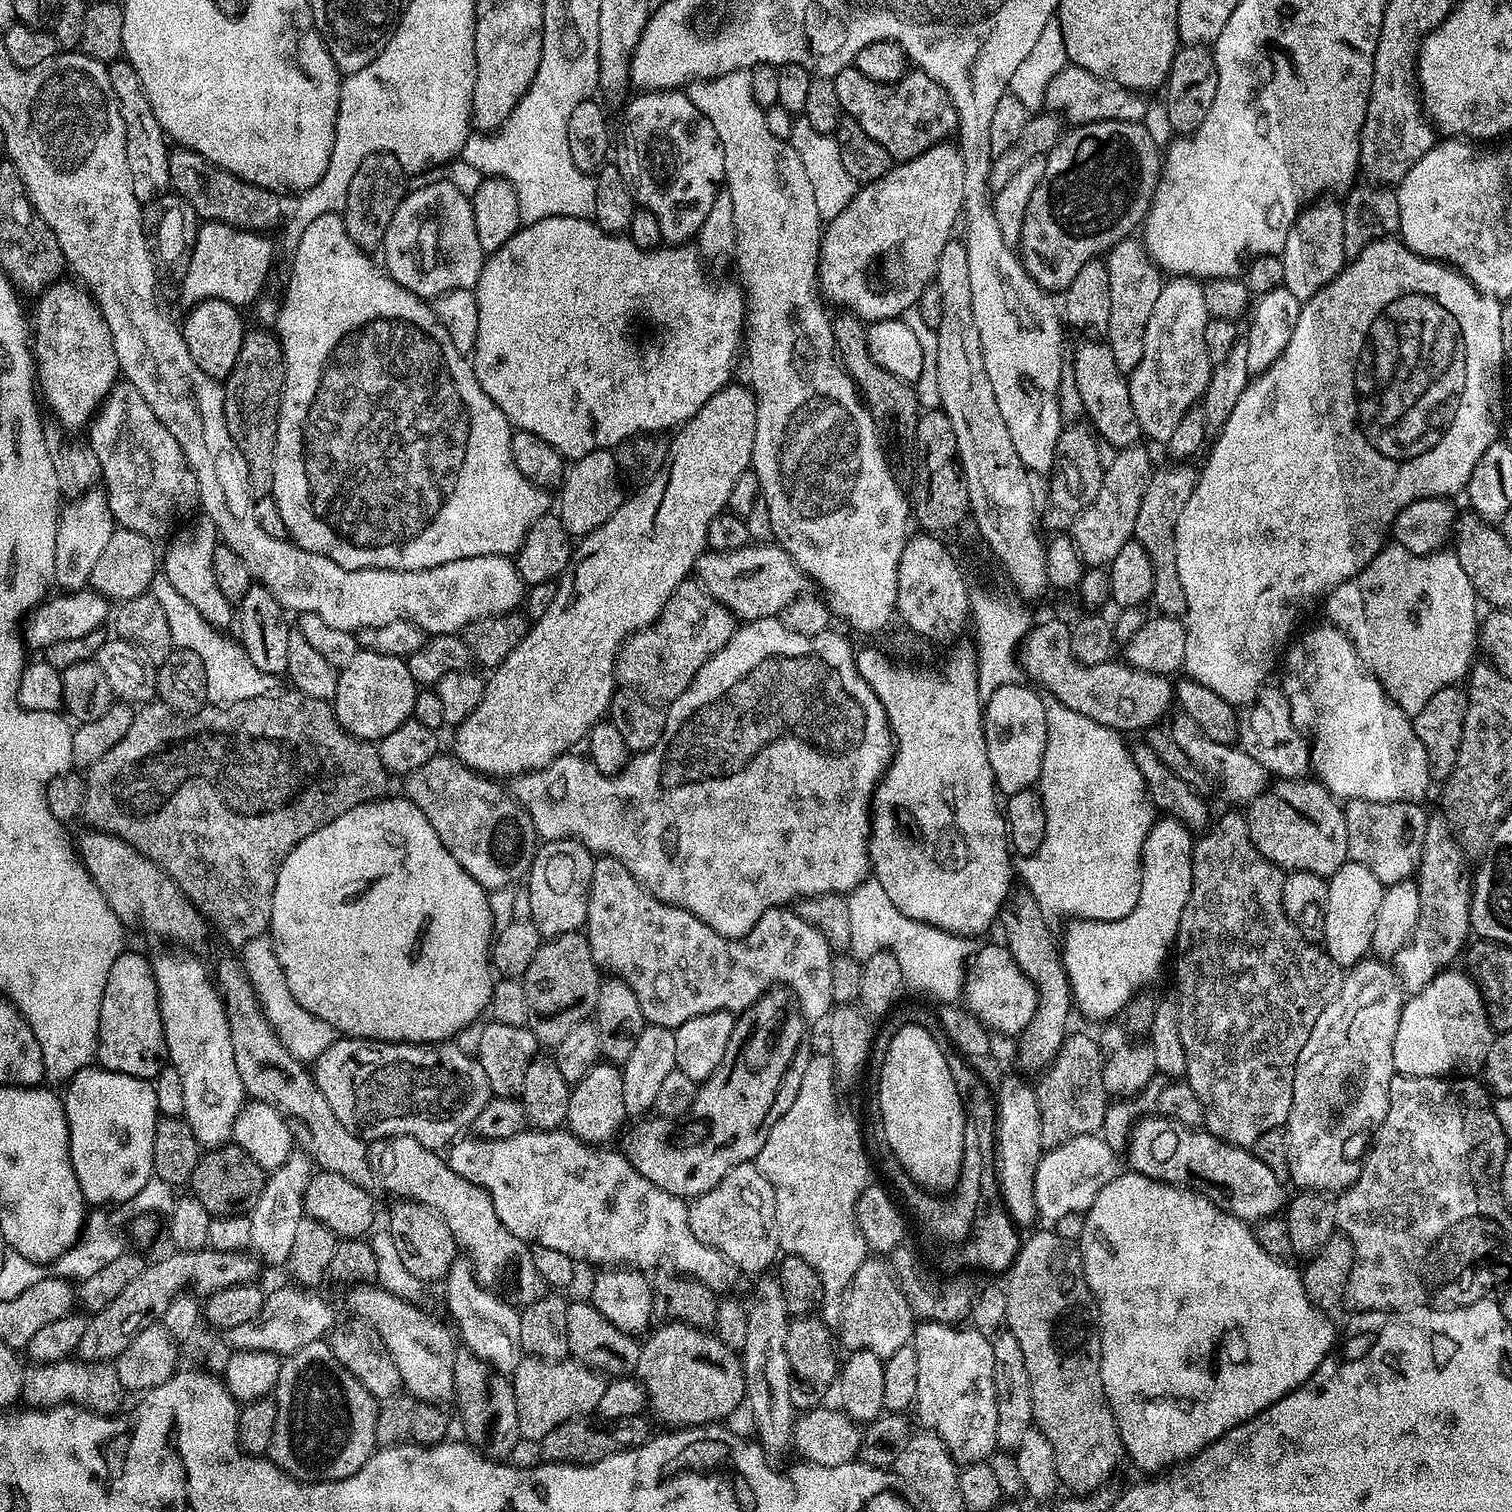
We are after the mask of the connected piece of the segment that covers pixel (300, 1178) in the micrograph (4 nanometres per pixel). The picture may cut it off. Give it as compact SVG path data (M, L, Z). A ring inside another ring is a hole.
M293 1150L290 1158L282 1162L282 1166L273 1168L267 1173L258 1198L250 1208L250 1238L252 1239L250 1248L265 1265L287 1265L288 1255L294 1246L294 1234L305 1215L306 1186L312 1181L313 1175L314 1161L303 1150Z

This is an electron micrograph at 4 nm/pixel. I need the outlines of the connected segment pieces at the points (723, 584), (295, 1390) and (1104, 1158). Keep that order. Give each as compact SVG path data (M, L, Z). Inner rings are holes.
M750 542L742 550L729 552L705 551L704 555L696 559L694 572L699 583L703 584L716 600L725 604L732 611L733 616L744 622L761 620L767 616L779 617L787 604L794 602L794 598L805 595L806 592L804 571L792 561L792 556L785 548L772 542Z
M324 1340L310 1342L310 1346L302 1346L294 1354L283 1357L276 1391L276 1421L274 1422L274 1438L268 1447L267 1455L283 1472L305 1484L330 1482L350 1478L366 1466L366 1462L377 1451L376 1423L378 1422L378 1401L376 1397L338 1362L332 1353L332 1347Z
M1103 1135L1070 1138L1057 1148L1047 1149L1034 1174L1034 1202L1039 1219L1055 1222L1065 1214L1087 1212L1094 1198L1118 1175L1118 1153L1104 1140Z

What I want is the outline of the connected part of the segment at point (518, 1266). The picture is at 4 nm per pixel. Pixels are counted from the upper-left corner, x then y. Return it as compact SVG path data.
M387 1136L368 1144L368 1161L375 1179L379 1183L381 1180L386 1187L393 1188L397 1192L395 1194L397 1197L416 1200L419 1204L430 1206L444 1219L446 1226L450 1226L450 1234L454 1234L457 1245L461 1249L468 1248L466 1256L471 1263L472 1271L476 1274L476 1281L480 1285L504 1297L513 1306L532 1304L546 1295L546 1285L542 1274L538 1274L534 1266L529 1241L510 1234L510 1230L502 1226L492 1205L490 1194L486 1194L486 1190L474 1186L472 1182L459 1176L439 1151L422 1146L422 1142L418 1142L412 1136Z

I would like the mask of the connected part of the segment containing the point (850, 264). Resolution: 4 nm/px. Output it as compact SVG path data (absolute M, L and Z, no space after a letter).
M935 146L928 148L924 153L913 160L897 163L892 171L885 174L884 179L875 181L861 187L848 206L837 217L827 221L823 229L823 239L820 241L820 257L818 271L818 288L827 299L832 299L836 304L845 304L845 309L851 310L861 321L875 322L878 320L894 320L905 315L907 308L916 304L916 299L924 292L924 287L933 283L936 267L940 261L942 250L953 239L952 227L960 216L960 207L966 204L964 195L964 163L959 151L955 147Z

